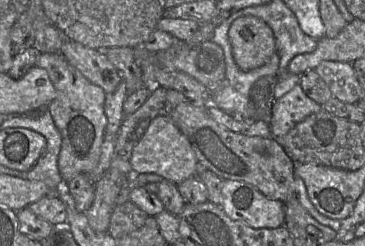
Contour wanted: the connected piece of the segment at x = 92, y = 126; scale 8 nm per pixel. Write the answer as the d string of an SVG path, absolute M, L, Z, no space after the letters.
M40 53L35 65L48 72L57 92L57 97L46 109L62 136L58 162L61 177L67 182L78 174L89 174L94 180L94 171L100 161L101 147L107 126L106 92L91 83L60 53Z

